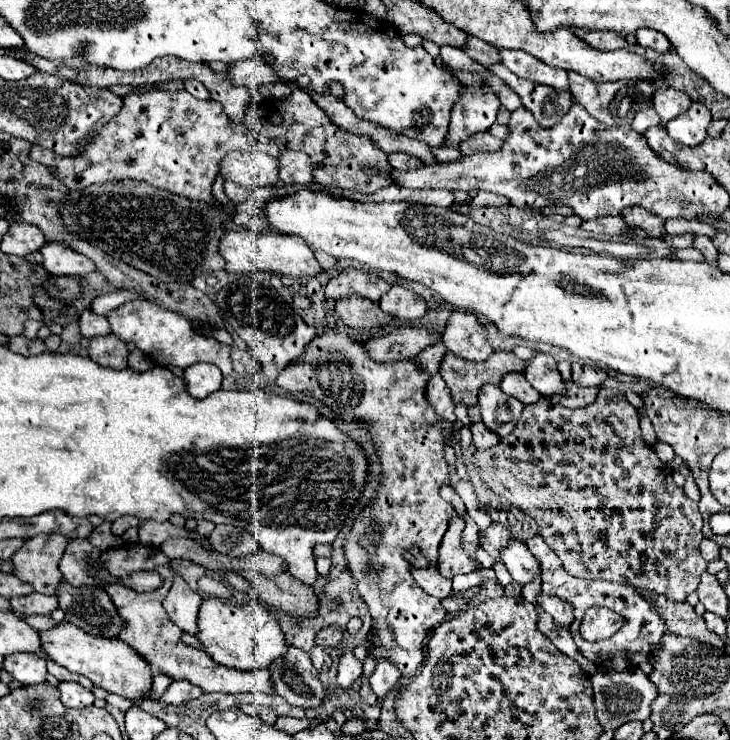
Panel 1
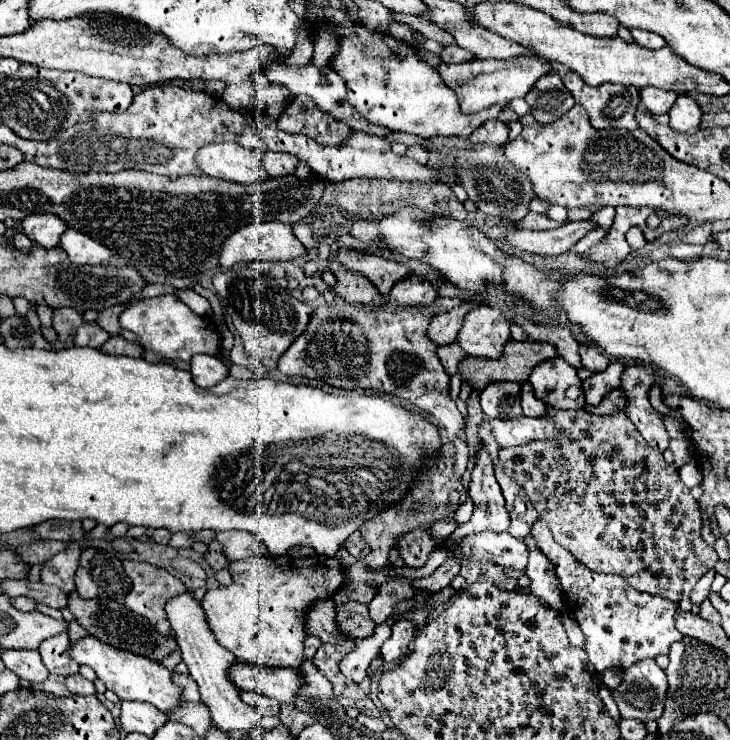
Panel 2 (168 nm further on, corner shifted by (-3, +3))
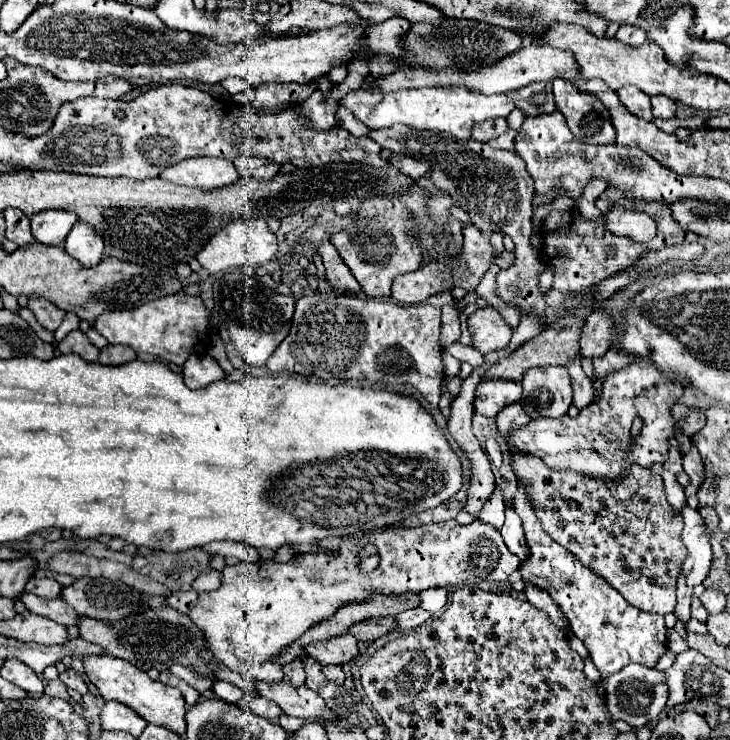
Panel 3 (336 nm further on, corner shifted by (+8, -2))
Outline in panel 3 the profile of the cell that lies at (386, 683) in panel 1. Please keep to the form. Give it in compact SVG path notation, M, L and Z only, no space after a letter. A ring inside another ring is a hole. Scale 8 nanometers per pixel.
M411 608L405 610L397 616L397 630L409 630L409 628L417 628L421 624L425 624L431 618L429 612L425 612L423 608Z

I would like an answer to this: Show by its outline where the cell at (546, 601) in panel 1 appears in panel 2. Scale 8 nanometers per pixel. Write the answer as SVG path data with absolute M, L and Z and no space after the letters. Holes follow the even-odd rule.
M532 537L524 539L530 551L530 559L526 565L526 575L530 579L530 593L536 595L542 603L548 603L548 607L562 611L566 607L564 593L560 591L560 583L556 579L556 573L552 571L552 563L542 555L536 541Z

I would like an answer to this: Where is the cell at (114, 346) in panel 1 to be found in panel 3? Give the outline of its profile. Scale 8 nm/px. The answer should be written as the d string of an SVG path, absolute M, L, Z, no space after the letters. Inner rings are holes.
M105 346L99 352L99 364L105 366L119 366L137 358L137 352L129 346Z

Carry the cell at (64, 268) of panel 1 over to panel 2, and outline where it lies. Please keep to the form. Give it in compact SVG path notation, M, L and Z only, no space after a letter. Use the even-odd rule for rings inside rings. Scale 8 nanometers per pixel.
M76 229L64 231L60 237L60 247L66 251L68 259L74 265L108 265L108 259L112 255L104 245L96 243Z

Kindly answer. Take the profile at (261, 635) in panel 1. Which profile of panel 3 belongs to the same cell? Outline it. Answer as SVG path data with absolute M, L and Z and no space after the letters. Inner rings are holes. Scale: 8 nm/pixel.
M445 520L445 522L433 522L433 524L415 526L415 528L387 528L387 530L375 530L375 532L371 532L367 538L351 538L351 540L343 542L343 544L339 546L339 550L335 550L335 552L297 554L297 556L293 556L293 558L291 558L289 562L285 562L285 564L279 564L279 562L273 562L273 560L259 560L259 562L255 562L255 564L229 566L229 568L223 570L221 586L219 586L217 590L213 590L213 592L201 592L201 594L199 594L199 602L197 602L195 608L189 612L189 616L191 616L193 622L205 632L205 638L207 638L209 646L211 646L213 656L215 656L219 662L223 662L229 670L239 672L241 676L251 678L251 680L281 682L281 680L283 680L283 670L281 670L281 666L277 666L277 664L271 662L271 656L275 656L277 652L281 652L285 646L293 644L297 638L301 638L301 636L303 636L309 628L313 628L315 624L331 618L331 616L333 616L341 606L345 606L345 604L363 602L363 600L367 600L367 598L369 598L371 594L375 594L375 592L389 596L389 594L405 594L405 592L423 592L423 590L427 590L427 588L449 588L449 586L457 586L457 584L477 584L477 582L481 582L481 580L487 580L487 582L505 582L505 580L509 578L509 574L519 568L519 564L521 564L521 560L517 560L517 556L513 556L513 554L507 550L507 546L505 546L499 530L497 530L495 526L491 526L491 524L481 522L481 520L473 520L473 522L467 524L467 526L459 524L457 520ZM363 540L375 544L377 550L379 550L379 566L377 566L373 572L367 572L367 574L359 570L359 552L361 552Z

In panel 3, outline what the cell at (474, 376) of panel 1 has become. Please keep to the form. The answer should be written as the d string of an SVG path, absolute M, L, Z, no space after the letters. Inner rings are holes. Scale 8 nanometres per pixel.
M561 318L555 322L555 326L549 326L543 330L537 338L529 340L521 348L517 348L511 356L501 358L489 372L487 378L507 378L521 382L525 372L533 366L551 366L551 364L565 364L565 360L579 360L579 338L581 338L581 324L585 324L583 318Z

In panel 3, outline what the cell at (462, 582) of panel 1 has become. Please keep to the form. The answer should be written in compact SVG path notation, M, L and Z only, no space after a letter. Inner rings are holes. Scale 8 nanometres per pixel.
M429 588L421 592L421 608L437 614L447 604L447 590L445 588Z

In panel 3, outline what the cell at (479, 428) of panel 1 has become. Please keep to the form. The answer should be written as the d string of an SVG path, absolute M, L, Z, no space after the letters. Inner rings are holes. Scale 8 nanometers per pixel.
M635 358L629 366L607 376L601 396L589 408L581 410L577 418L571 420L569 416L563 416L557 420L531 420L525 428L511 432L507 442L521 452L539 456L553 470L571 468L583 476L619 480L629 472L631 464L639 464L643 468L651 468L657 462L663 464L667 460L669 440L675 436L675 430L681 430L685 436L693 436L705 426L705 414L697 406L691 406L683 420L673 418L671 408L679 404L683 390L685 382L677 380L675 376L665 376L645 358ZM637 416L643 420L641 434L637 438L629 438L631 424ZM629 444L633 444L633 458L627 452Z

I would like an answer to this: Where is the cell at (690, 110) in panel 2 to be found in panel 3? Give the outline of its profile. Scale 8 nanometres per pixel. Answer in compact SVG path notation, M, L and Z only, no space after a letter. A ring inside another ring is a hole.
M653 96L651 98L651 112L653 118L673 118L675 116L675 102L667 96Z

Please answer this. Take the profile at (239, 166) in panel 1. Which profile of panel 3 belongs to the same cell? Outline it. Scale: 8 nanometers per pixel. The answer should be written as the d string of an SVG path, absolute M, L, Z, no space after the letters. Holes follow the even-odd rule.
M189 158L181 164L165 168L159 174L161 178L181 184L181 186L199 186L199 188L221 188L239 180L233 160L221 158Z

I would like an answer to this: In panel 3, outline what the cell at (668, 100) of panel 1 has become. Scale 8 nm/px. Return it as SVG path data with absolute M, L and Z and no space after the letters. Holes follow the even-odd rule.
M625 86L625 88L619 88L617 90L617 96L619 100L625 104L625 108L637 116L637 118L643 118L643 120L651 120L651 102L649 102L649 96L645 92L641 92L639 88L633 88L633 86Z

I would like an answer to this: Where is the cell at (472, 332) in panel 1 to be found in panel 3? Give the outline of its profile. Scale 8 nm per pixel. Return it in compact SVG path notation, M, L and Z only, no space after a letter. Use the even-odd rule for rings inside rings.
M495 308L475 310L469 318L469 334L473 338L473 348L481 354L503 350L511 340L511 326Z

